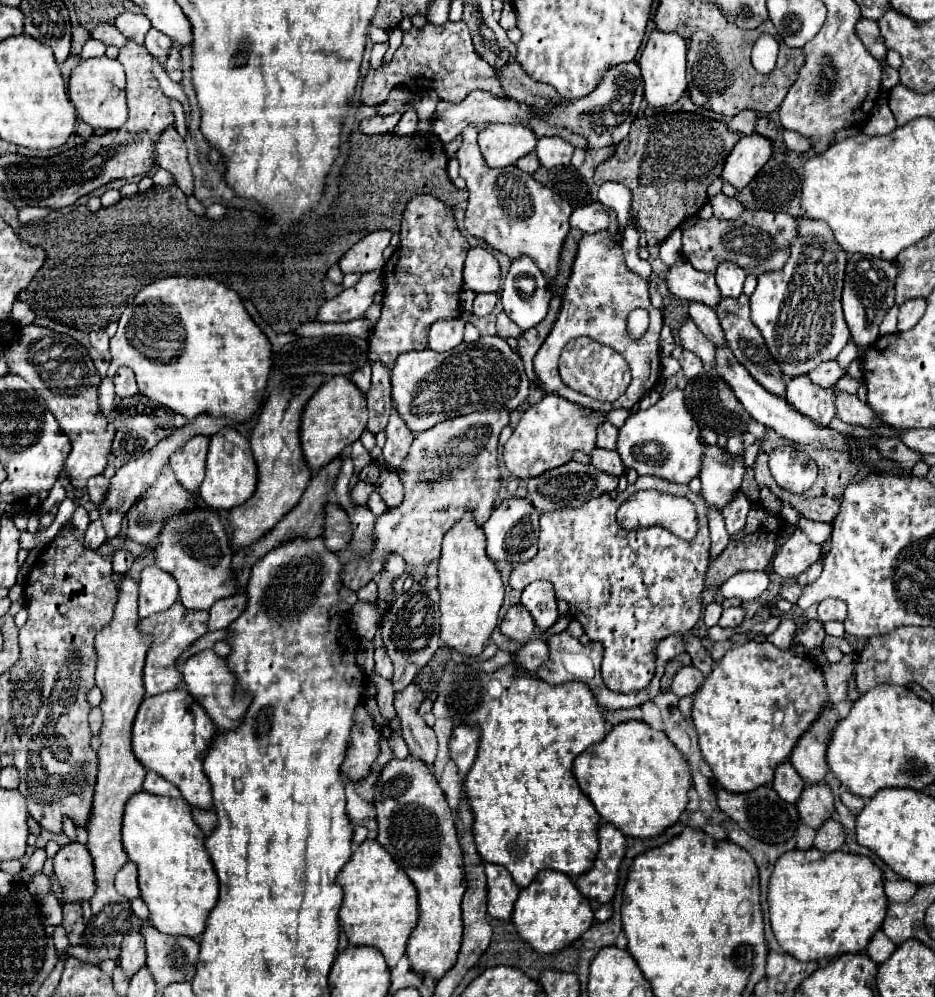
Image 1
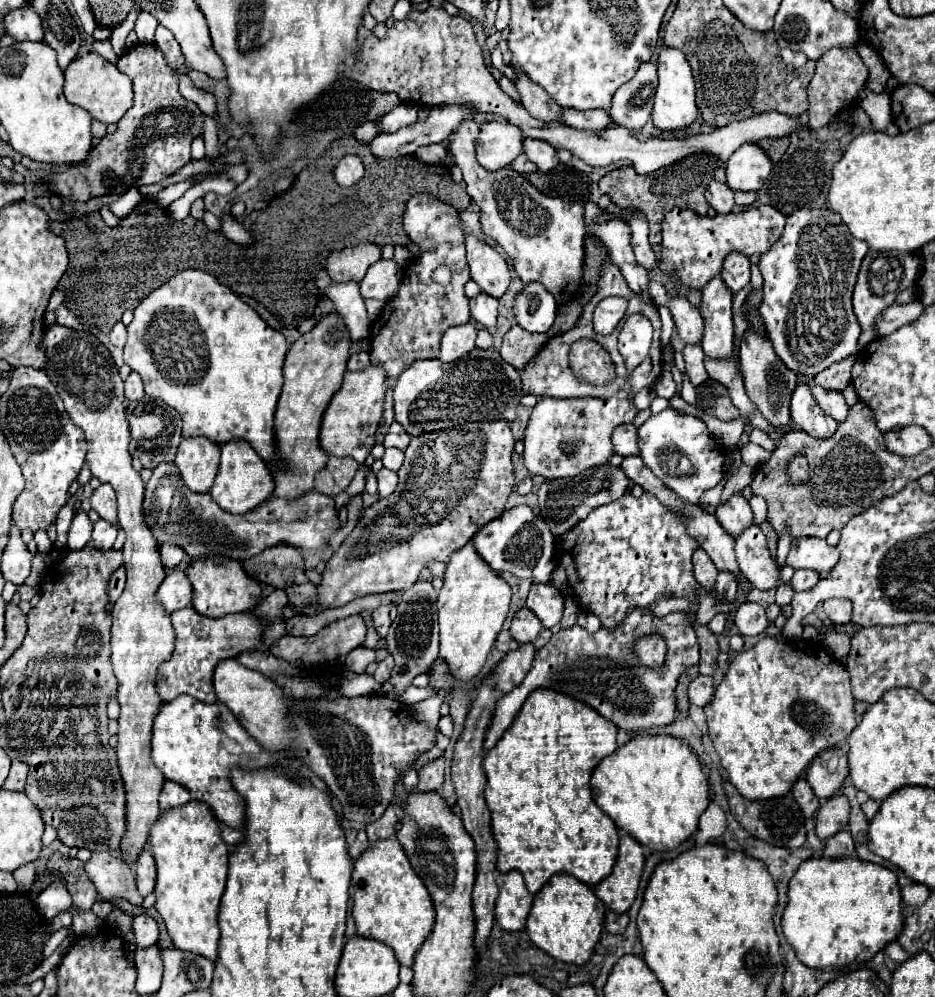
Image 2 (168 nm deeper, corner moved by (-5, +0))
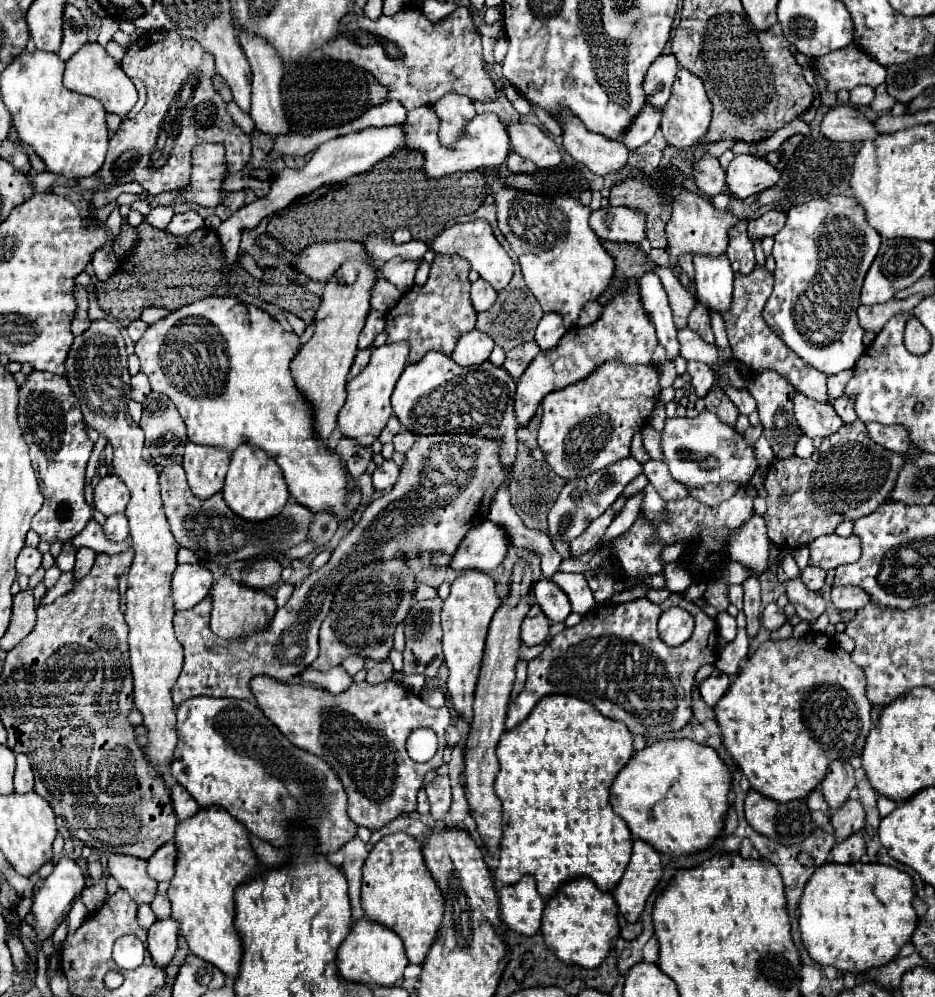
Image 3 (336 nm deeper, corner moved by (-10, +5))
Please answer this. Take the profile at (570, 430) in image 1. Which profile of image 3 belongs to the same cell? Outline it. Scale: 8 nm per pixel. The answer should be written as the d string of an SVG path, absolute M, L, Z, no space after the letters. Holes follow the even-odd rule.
M612 360L612 362L604 362L604 366L598 366L594 374L588 376L590 378L584 378L582 382L576 382L568 388L550 392L542 400L542 424L538 430L538 446L544 450L546 462L552 466L552 470L564 480L584 478L604 466L628 458L632 436L648 422L650 412L656 406L660 396L658 370L652 364L628 366L624 362Z

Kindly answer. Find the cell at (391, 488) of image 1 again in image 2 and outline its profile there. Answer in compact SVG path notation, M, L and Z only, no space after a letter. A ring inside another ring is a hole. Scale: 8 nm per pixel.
M381 469L377 473L377 481L379 481L379 497L389 497L391 493L395 493L397 485L399 485L399 477L395 471L389 471L389 469Z

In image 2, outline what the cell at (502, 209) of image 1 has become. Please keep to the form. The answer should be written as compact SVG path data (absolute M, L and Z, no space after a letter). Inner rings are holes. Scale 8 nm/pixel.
M463 121L455 135L449 137L449 151L455 157L455 163L463 171L463 181L467 183L469 197L479 205L481 215L481 231L483 235L491 237L497 245L503 247L503 251L513 259L517 275L523 279L523 283L529 281L541 281L549 293L555 295L557 303L563 303L571 299L571 295L577 291L581 281L581 267L583 267L583 239L587 235L585 221L583 221L583 205L581 203L569 203L559 197L549 197L537 191L523 175L517 171L503 167L499 171L487 171L483 169L475 159L475 143L479 135L479 125L475 121Z

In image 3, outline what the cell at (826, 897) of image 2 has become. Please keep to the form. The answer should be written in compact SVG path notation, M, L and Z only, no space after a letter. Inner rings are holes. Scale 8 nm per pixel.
M824 864L808 880L804 894L800 898L800 934L802 942L814 962L820 966L834 966L840 972L866 972L876 966L886 966L892 962L900 948L910 942L916 930L918 916L912 906L914 890L912 876L882 864Z

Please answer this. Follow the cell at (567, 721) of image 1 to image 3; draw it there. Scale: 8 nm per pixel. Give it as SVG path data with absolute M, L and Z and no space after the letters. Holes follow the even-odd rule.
M560 694L542 698L542 702L538 702L538 706L530 712L530 716L524 722L520 722L516 728L504 732L500 742L498 742L498 748L496 748L496 756L500 760L500 772L496 776L496 786L494 788L496 788L496 794L502 802L502 842L500 842L500 866L494 870L494 878L500 880L506 886L506 884L516 884L524 874L532 874L536 878L538 892L544 898L550 898L560 888L560 884L564 884L572 878L580 878L580 876L592 878L596 882L596 886L600 886L600 890L612 892L616 888L616 884L620 882L620 878L622 878L622 874L624 874L624 870L630 862L632 834L630 834L626 822L610 806L610 786L612 786L616 774L632 758L632 754L634 754L632 742L634 742L634 736L622 722L604 718L594 706L590 706L588 702L584 702L580 698L560 696Z

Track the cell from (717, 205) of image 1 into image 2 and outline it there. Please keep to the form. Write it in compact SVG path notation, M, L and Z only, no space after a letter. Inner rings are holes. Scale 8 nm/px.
M711 181L711 185L705 191L705 199L721 215L731 213L733 211L733 205L735 205L733 203L733 191L727 185L717 183L717 181Z

